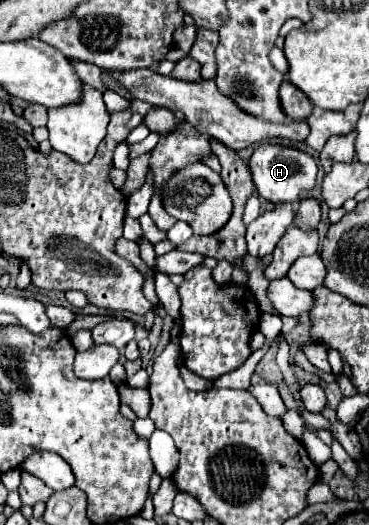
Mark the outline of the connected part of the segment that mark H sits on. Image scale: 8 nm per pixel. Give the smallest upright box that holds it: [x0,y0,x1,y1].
[249,144,317,204]

